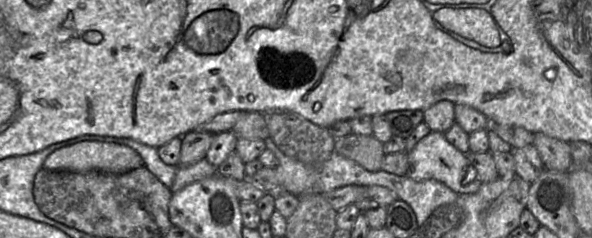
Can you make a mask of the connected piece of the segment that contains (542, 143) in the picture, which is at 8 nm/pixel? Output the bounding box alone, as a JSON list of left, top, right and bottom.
[533,132,573,172]

